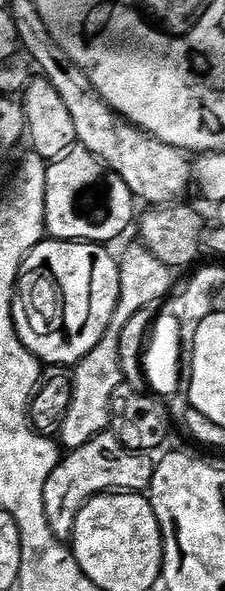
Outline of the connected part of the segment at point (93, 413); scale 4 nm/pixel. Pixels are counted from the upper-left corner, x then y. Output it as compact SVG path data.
M133 241L124 252L119 252L118 262L120 302L116 305L116 313L95 349L74 364L70 371L72 380L70 409L66 409L66 417L62 417L62 425L58 432L59 446L64 449L78 447L90 441L109 426L112 395L122 383L118 361L118 337L122 325L126 325L126 321L130 321L130 317L134 317L138 309L156 305L156 302L172 287L173 268L158 262L139 241Z

